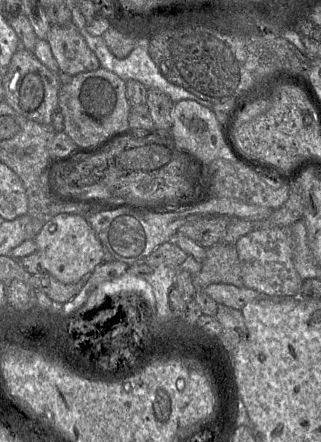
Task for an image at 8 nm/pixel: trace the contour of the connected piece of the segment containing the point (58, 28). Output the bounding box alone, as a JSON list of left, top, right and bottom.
[47,21,100,76]

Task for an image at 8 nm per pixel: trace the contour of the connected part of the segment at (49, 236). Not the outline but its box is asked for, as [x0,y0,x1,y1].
[34,213,105,284]

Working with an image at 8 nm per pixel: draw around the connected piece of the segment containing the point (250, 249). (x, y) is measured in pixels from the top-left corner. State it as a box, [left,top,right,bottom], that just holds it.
[235,227,303,297]

